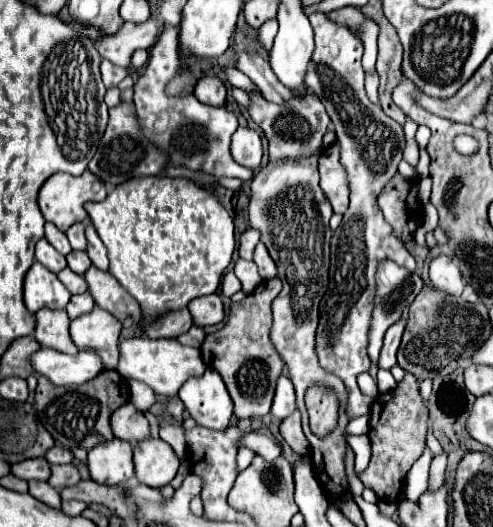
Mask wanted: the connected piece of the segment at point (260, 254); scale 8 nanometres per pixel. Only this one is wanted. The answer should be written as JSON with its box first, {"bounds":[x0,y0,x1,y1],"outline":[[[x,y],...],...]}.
{"bounds":[252,243,276,281],"outline":[[[262,243],[256,245],[254,249],[254,259],[252,259],[256,265],[258,265],[258,273],[260,277],[266,281],[266,279],[274,279],[276,277],[276,265],[272,261],[272,257],[268,255],[266,247]]]}

